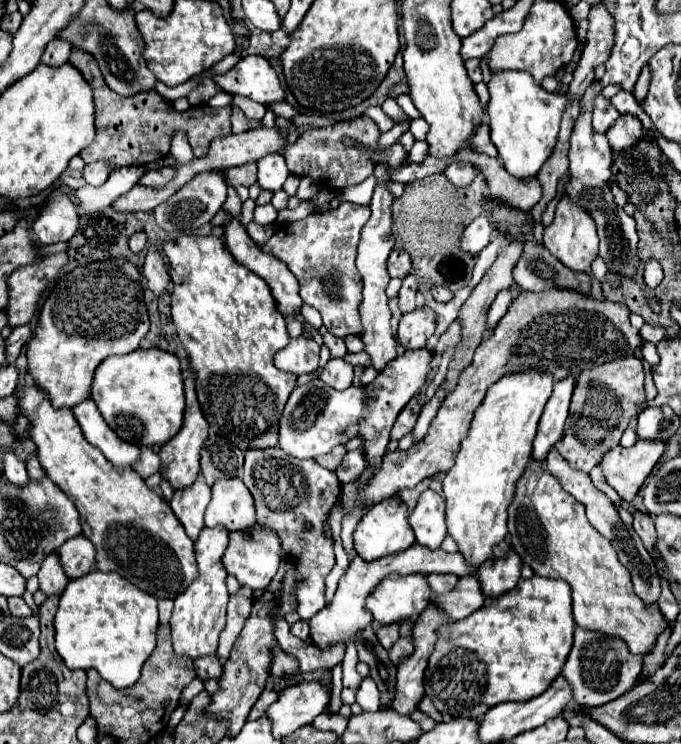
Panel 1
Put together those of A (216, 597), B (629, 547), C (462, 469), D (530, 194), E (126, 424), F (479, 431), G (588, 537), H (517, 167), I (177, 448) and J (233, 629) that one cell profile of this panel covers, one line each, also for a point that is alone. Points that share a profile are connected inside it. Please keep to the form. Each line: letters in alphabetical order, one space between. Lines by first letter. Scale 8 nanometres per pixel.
A
B
C F
D
E
G
H
I
J

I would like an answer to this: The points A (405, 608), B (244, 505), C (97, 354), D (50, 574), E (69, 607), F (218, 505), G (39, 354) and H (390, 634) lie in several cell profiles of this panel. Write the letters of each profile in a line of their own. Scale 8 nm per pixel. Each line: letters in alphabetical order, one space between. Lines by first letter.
A
B F
C G
D
E
H

